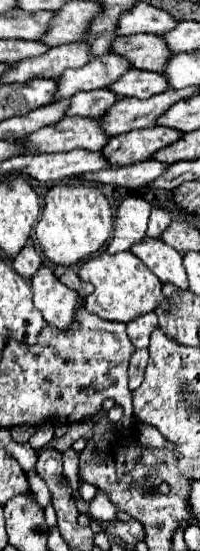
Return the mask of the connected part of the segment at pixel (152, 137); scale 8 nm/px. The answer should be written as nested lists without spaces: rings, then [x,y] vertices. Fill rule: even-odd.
[[[152,127],[152,129],[136,129],[130,133],[122,133],[112,137],[102,153],[108,157],[112,165],[132,165],[138,161],[148,161],[158,149],[172,145],[184,133],[174,133],[174,129]]]

